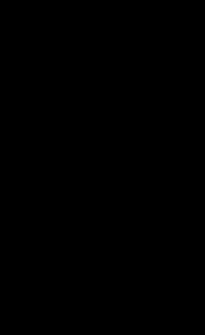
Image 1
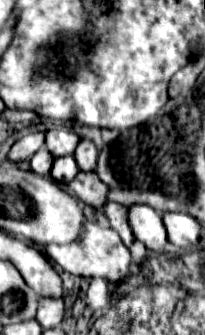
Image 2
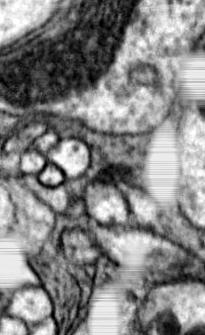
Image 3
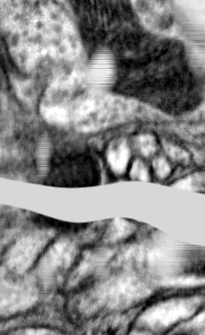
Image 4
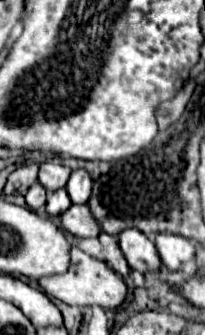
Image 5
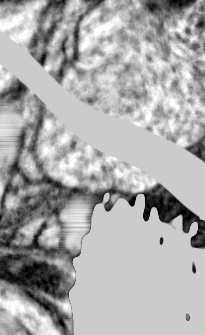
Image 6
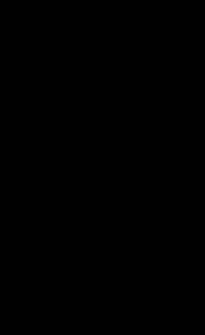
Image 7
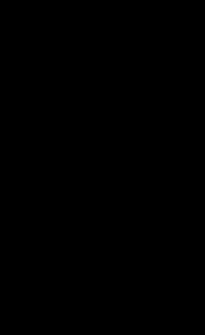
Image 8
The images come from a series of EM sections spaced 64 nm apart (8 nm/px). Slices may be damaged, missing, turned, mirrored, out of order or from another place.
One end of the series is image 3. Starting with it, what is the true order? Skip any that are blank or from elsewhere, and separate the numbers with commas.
3, 4, 5, 2, 6

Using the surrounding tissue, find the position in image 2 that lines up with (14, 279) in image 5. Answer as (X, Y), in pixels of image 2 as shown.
(14, 240)

